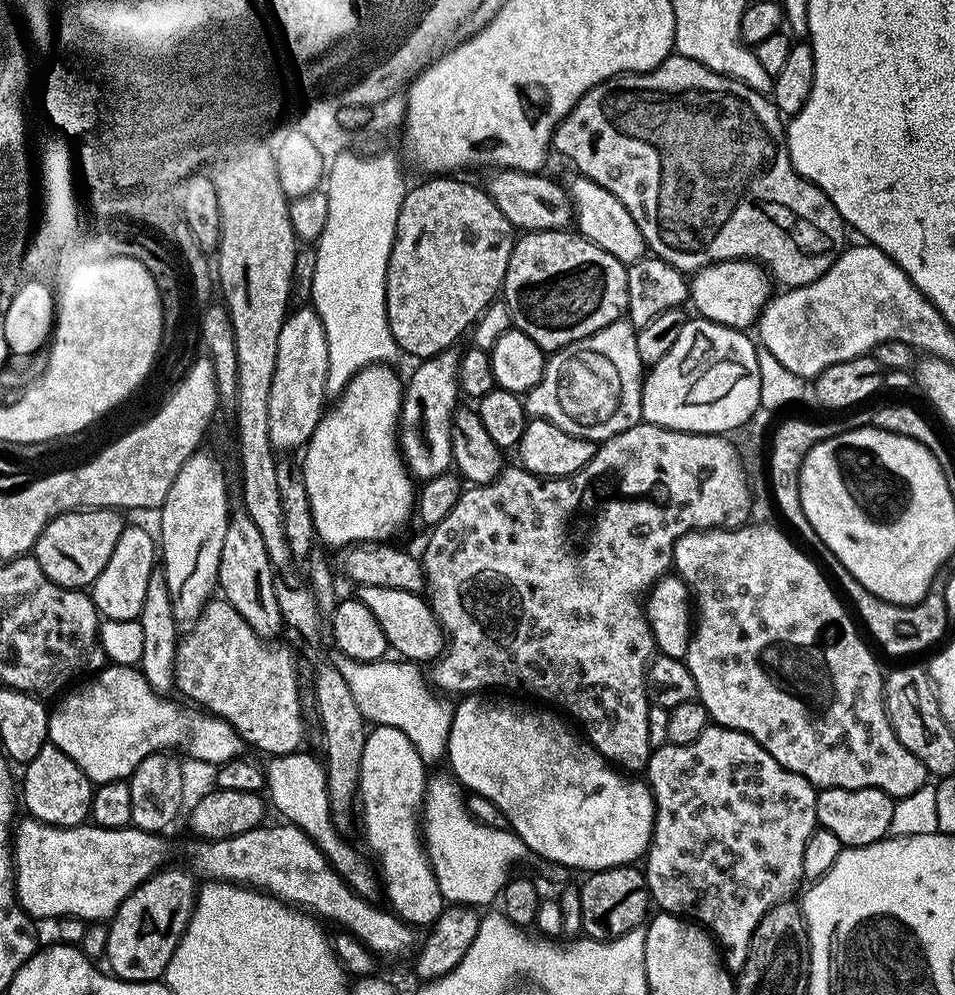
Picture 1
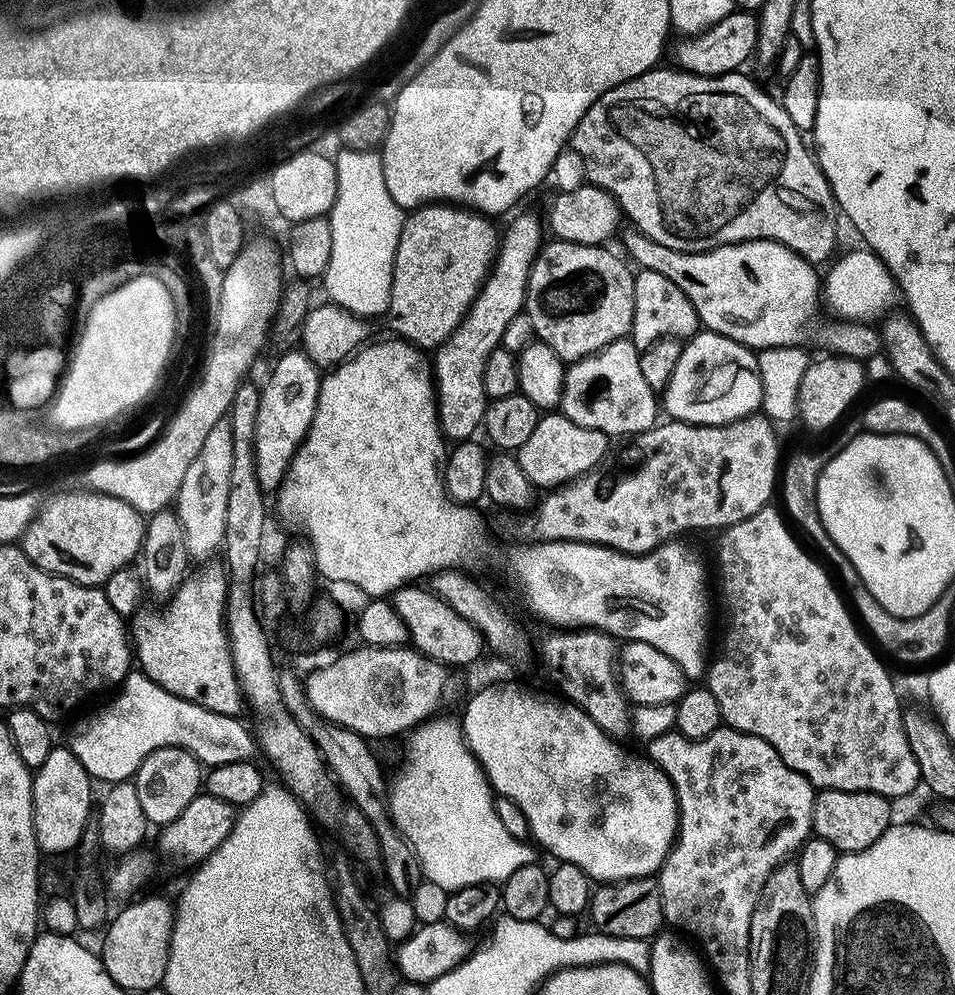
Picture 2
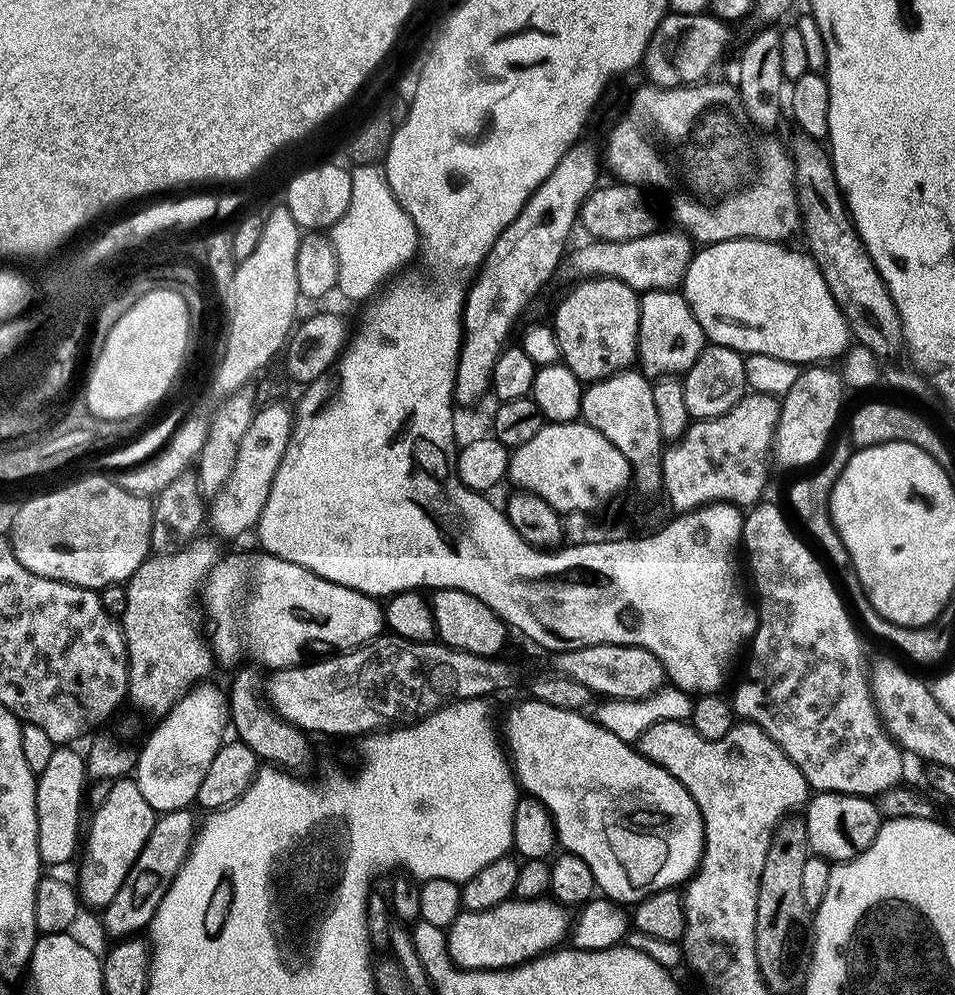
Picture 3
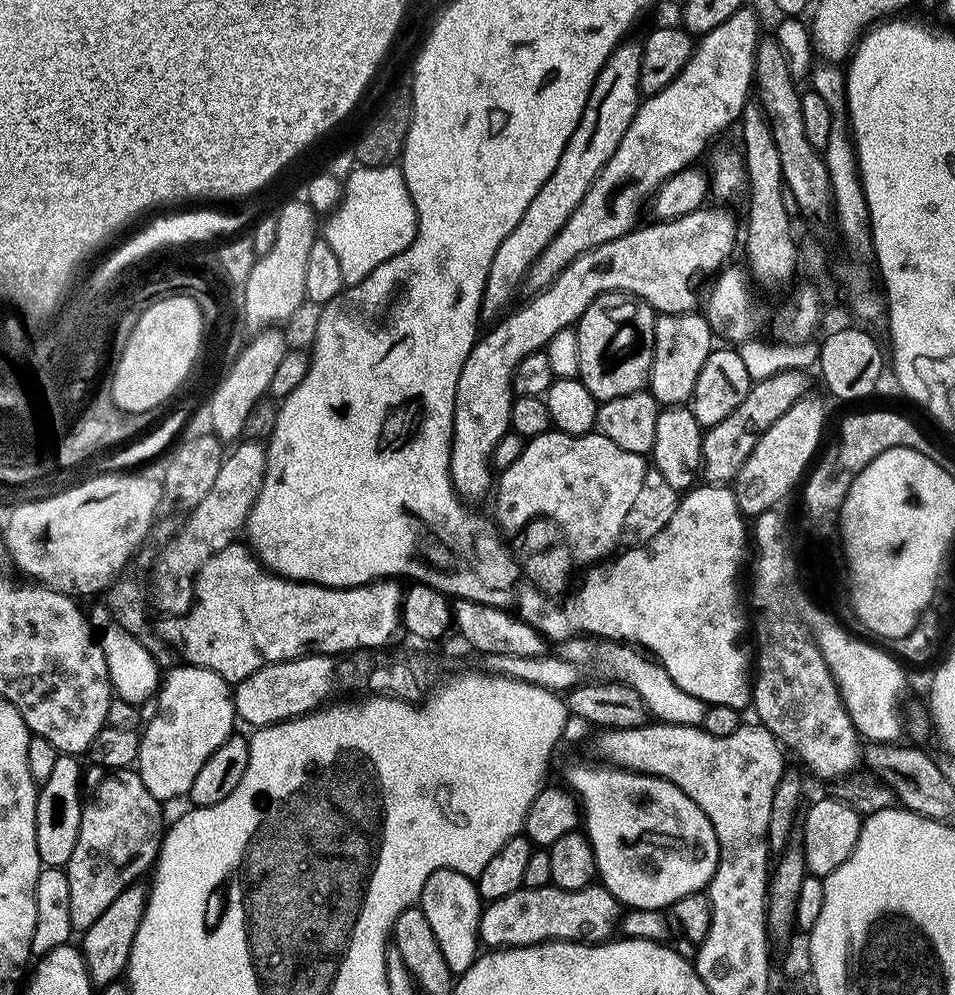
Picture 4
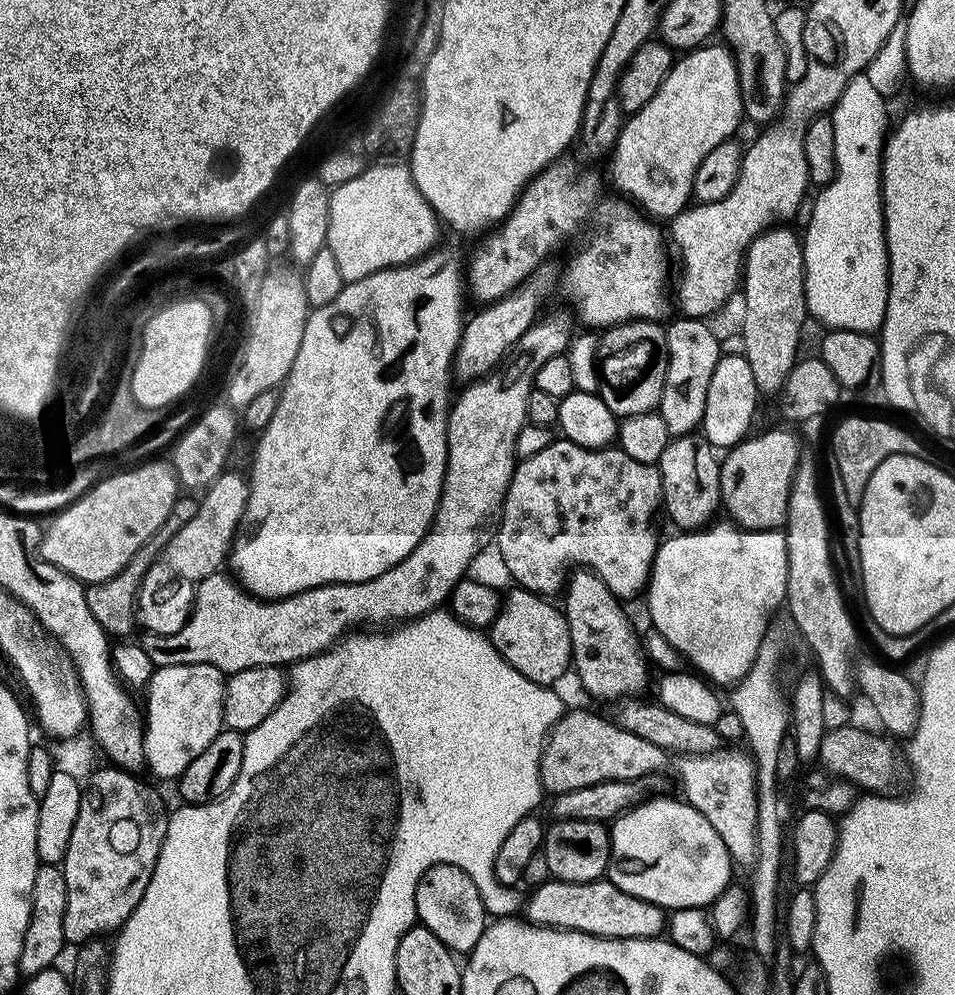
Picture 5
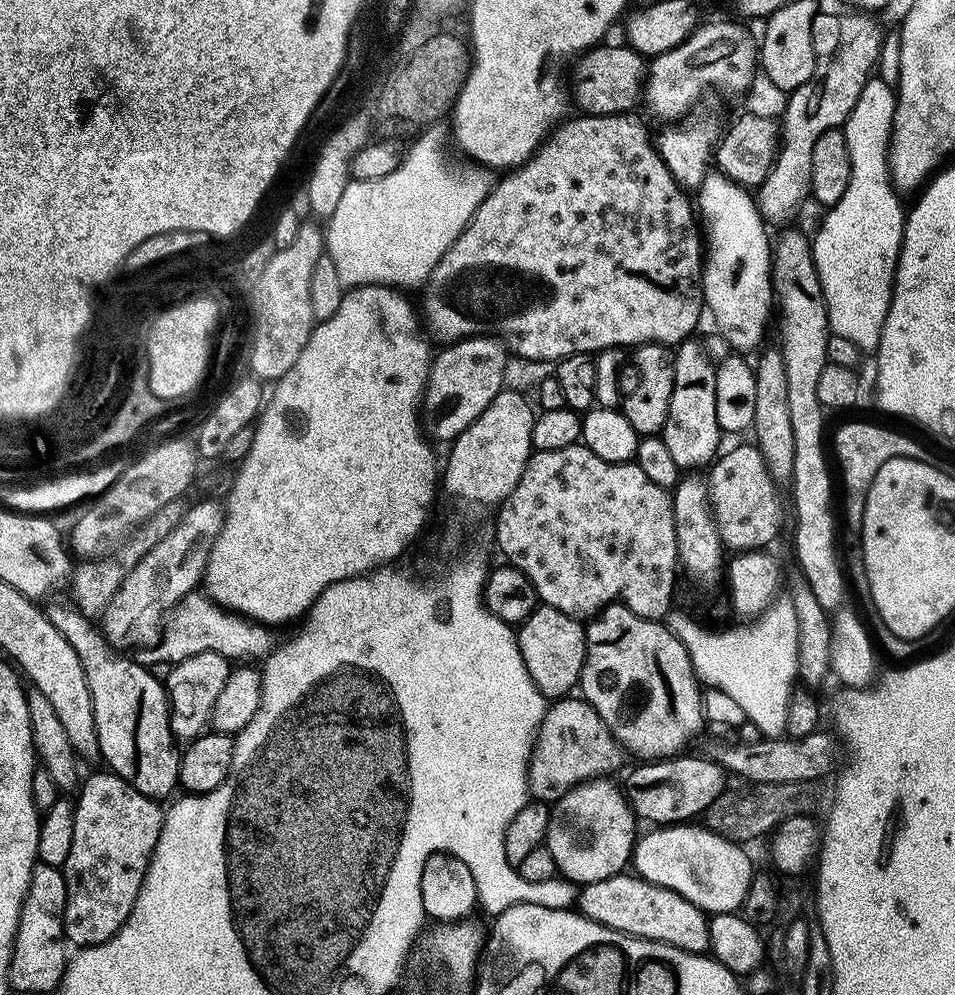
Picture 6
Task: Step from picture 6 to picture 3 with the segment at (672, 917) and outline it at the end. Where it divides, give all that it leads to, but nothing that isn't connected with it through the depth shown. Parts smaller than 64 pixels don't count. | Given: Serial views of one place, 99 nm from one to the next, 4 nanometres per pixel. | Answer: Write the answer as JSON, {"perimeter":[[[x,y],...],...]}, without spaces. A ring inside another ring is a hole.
{"perimeter":[[[547,897],[530,900],[513,898],[488,910],[461,911],[446,930],[444,941],[448,947],[448,956],[455,967],[467,971],[500,971],[502,968],[516,967],[517,964],[523,964],[555,949],[567,939],[572,926],[571,915],[568,916],[567,912],[569,911],[565,905]]]}

